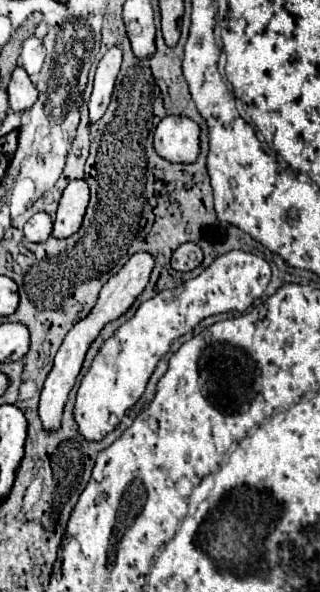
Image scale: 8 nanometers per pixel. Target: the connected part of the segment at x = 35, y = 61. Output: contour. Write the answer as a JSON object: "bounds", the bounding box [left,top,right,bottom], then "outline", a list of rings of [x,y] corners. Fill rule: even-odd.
{"bounds":[20,36,46,76],"outline":[[[30,36],[22,46],[20,66],[24,66],[26,72],[32,76],[32,74],[40,72],[40,68],[44,64],[44,56],[46,56],[46,48],[42,46],[42,42],[36,36]]]}

